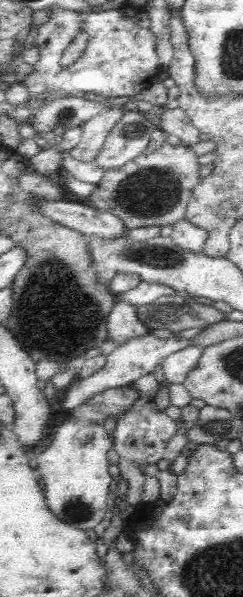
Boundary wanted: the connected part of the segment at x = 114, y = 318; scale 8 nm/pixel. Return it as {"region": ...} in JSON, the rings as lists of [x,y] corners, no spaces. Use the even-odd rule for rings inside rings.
{"region":[[[117,294],[114,307],[108,315],[108,338],[115,339],[118,345],[129,339],[151,333],[148,327],[141,323],[135,305],[131,305],[121,294]]]}

